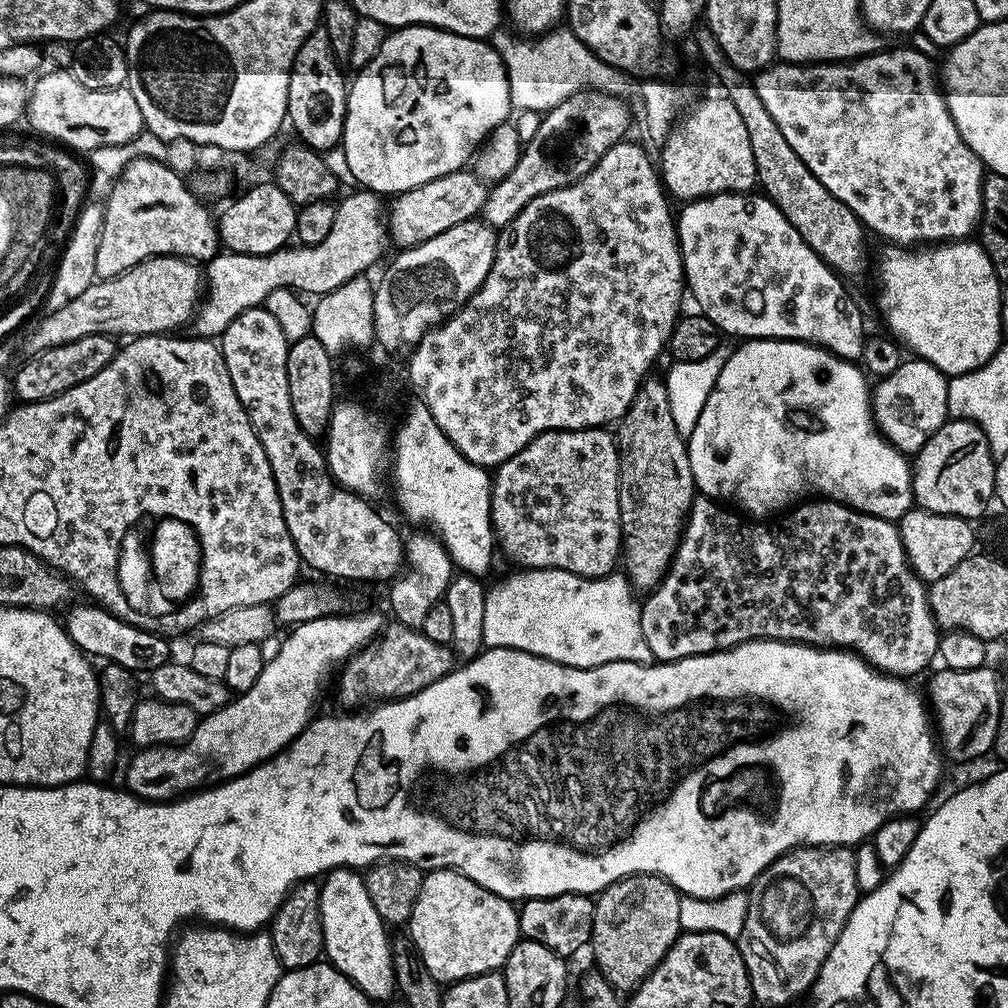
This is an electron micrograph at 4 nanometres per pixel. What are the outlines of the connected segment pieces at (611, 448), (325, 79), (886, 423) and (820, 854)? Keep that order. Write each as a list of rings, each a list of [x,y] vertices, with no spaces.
[[[607,427],[574,428],[571,430],[557,430],[538,434],[518,454],[514,454],[506,462],[502,462],[495,469],[492,476],[492,531],[495,543],[521,569],[529,568],[557,568],[582,578],[598,579],[609,576],[617,567],[622,556],[622,537],[620,534],[620,450],[615,435],[608,433]]]
[[[317,26],[298,46],[298,54],[292,63],[292,73],[288,83],[287,123],[297,132],[299,139],[309,148],[323,154],[335,148],[344,139],[344,123],[348,113],[348,89],[344,76],[340,73],[341,61],[336,59],[330,46],[330,38],[323,26]]]
[[[905,359],[894,374],[883,377],[871,389],[872,414],[880,435],[885,436],[899,452],[915,454],[938,429],[948,415],[949,377],[938,371],[929,360]]]
[[[801,846],[792,848],[785,856],[778,857],[773,864],[766,866],[766,870],[762,870],[762,874],[758,874],[756,881],[750,885],[746,922],[742,926],[742,934],[738,937],[738,947],[742,954],[742,962],[748,971],[748,981],[752,987],[753,997],[759,1003],[761,1000],[764,1004],[788,1004],[791,1000],[798,999],[803,992],[805,995],[811,989],[812,983],[818,978],[818,974],[822,970],[822,962],[826,962],[834,942],[838,942],[838,934],[842,934],[842,930],[861,895],[856,877],[856,854],[848,846]]]

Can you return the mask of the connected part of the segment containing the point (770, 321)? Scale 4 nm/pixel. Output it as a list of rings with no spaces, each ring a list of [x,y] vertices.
[[[720,192],[716,196],[706,196],[699,200],[687,201],[681,208],[684,209],[678,212],[676,237],[680,240],[680,262],[684,266],[686,288],[691,299],[692,296],[696,299],[696,304],[700,307],[697,309],[703,316],[710,318],[710,322],[714,322],[714,326],[718,326],[721,333],[728,335],[729,332],[732,336],[740,336],[739,338],[755,338],[758,340],[802,340],[806,344],[814,344],[818,348],[825,348],[828,352],[841,356],[843,360],[859,361],[862,346],[866,339],[864,316],[860,313],[859,306],[852,301],[851,294],[844,289],[845,281],[824,263],[823,258],[817,252],[810,250],[810,246],[804,241],[802,234],[798,234],[798,230],[794,230],[794,226],[790,226],[790,222],[786,222],[782,210],[778,210],[778,206],[774,206],[772,200],[763,194]]]

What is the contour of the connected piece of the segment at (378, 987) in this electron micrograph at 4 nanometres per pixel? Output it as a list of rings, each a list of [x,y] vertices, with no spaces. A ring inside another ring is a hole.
[[[334,868],[320,884],[320,917],[324,956],[347,980],[353,980],[373,1002],[388,1000],[396,992],[392,946],[384,919],[366,894],[363,875],[350,868]],[[388,931],[388,932],[387,932]]]

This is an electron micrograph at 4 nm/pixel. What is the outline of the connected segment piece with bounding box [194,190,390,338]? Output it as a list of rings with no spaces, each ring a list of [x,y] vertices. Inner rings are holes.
[[[367,190],[353,191],[344,201],[336,204],[334,226],[320,244],[311,246],[285,246],[265,256],[251,256],[221,251],[206,264],[206,291],[196,309],[195,335],[200,338],[218,338],[242,314],[261,307],[268,295],[279,288],[291,288],[297,293],[309,292],[319,298],[330,290],[338,290],[350,278],[363,276],[371,264],[380,260],[384,243],[390,240],[386,231],[386,212],[380,209],[381,197]],[[360,191],[360,192],[358,192]]]

